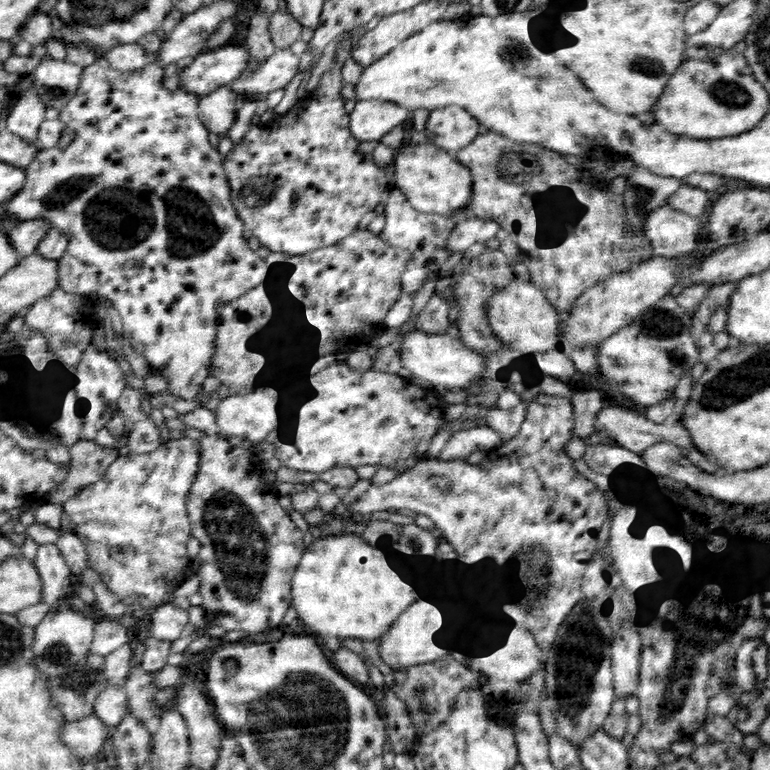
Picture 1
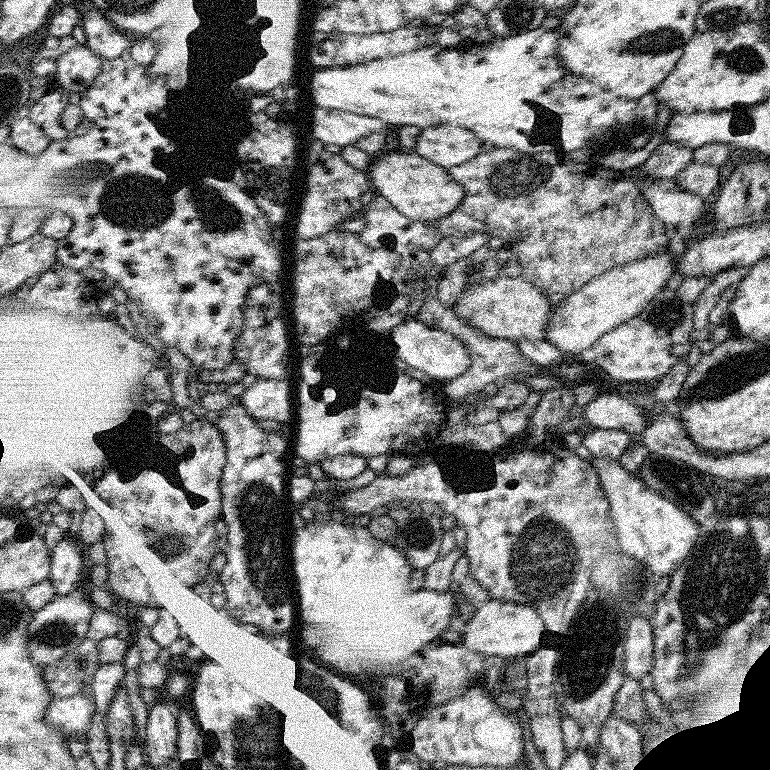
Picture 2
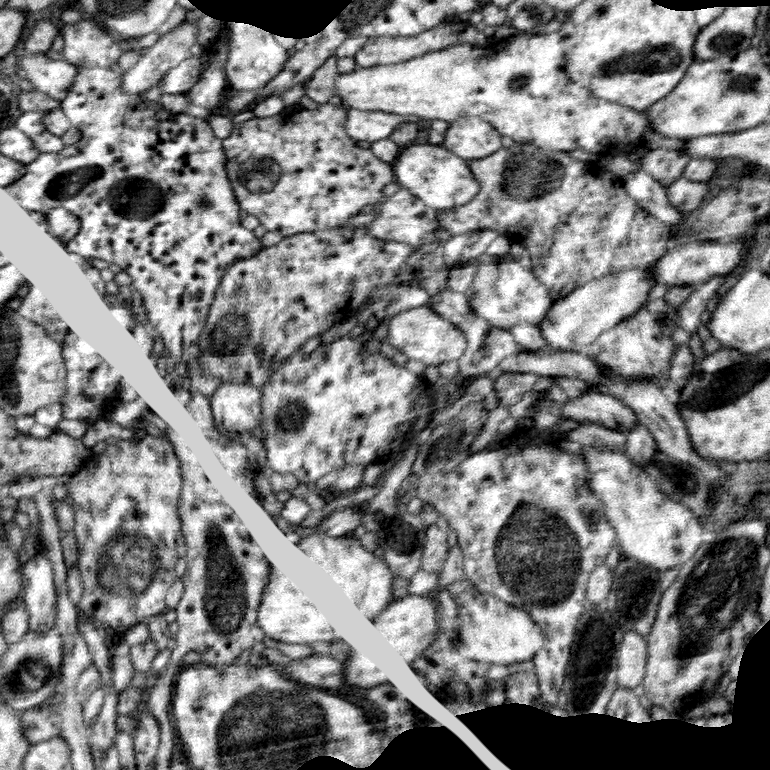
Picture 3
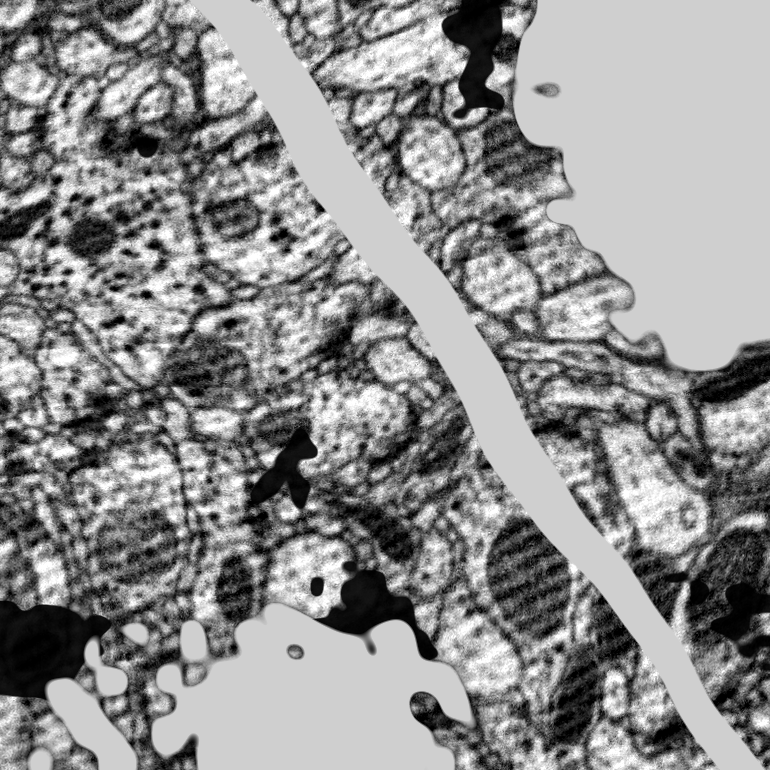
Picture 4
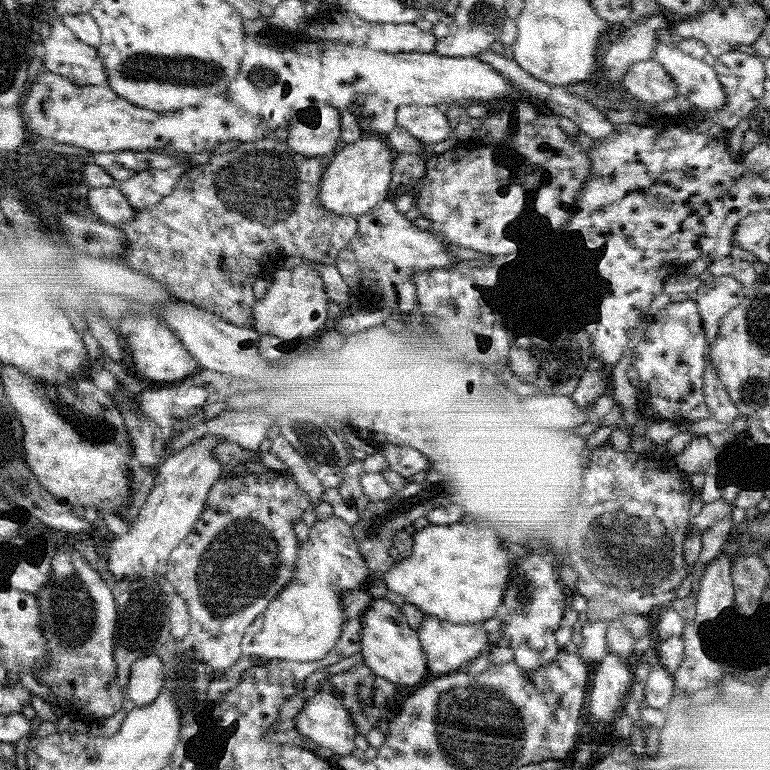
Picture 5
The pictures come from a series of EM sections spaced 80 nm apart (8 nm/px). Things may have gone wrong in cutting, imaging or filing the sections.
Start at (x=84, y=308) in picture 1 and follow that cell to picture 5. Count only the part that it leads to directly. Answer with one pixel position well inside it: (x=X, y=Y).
(x=716, y=295)

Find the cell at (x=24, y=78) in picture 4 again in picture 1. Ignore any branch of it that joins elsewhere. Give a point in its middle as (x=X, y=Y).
(x=55, y=81)

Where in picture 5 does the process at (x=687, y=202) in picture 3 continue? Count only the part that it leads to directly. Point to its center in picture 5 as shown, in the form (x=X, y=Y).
(x=106, y=202)

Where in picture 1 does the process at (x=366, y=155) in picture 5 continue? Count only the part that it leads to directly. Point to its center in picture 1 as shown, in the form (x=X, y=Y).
(x=432, y=180)

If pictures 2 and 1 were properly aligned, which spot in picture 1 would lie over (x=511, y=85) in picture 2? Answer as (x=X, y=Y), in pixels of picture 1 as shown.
(x=498, y=62)

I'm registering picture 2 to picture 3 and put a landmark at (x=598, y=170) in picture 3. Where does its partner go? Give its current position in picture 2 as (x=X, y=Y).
(x=589, y=165)

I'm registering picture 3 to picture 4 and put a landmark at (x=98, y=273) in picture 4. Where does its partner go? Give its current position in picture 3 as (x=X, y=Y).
(x=148, y=229)

